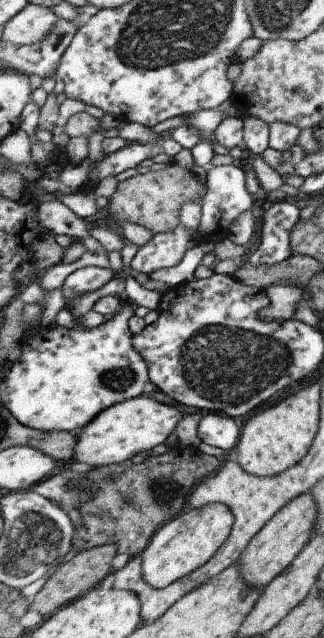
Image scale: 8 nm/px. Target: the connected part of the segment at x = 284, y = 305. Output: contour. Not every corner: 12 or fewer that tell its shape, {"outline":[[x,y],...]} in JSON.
{"outline":[[273,284],[264,289],[269,306],[261,320],[295,320],[305,288]]}

